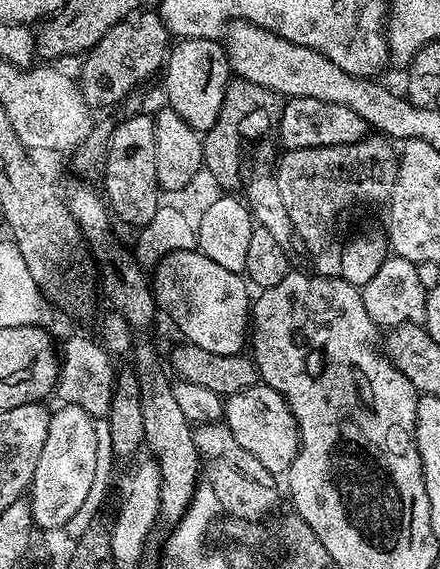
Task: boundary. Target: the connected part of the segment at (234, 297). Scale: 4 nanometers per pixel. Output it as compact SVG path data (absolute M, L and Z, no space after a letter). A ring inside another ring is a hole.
M179 250L157 262L151 273L151 288L158 306L177 324L188 344L203 347L203 351L211 351L215 355L240 354L244 345L246 348L247 330L251 325L251 293L249 297L250 286L242 274L227 271L227 267L219 267L219 263L211 263L211 259L200 251Z

